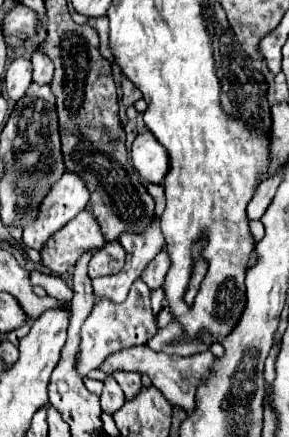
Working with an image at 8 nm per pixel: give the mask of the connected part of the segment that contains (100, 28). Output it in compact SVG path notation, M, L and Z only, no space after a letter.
M105 16L103 18L91 18L87 24L93 26L99 32L99 38L101 38L101 54L107 60L113 60L111 50L109 50L109 20Z

